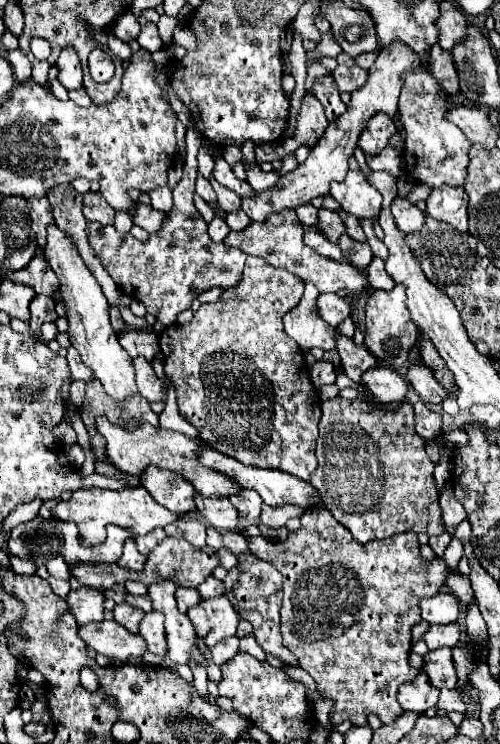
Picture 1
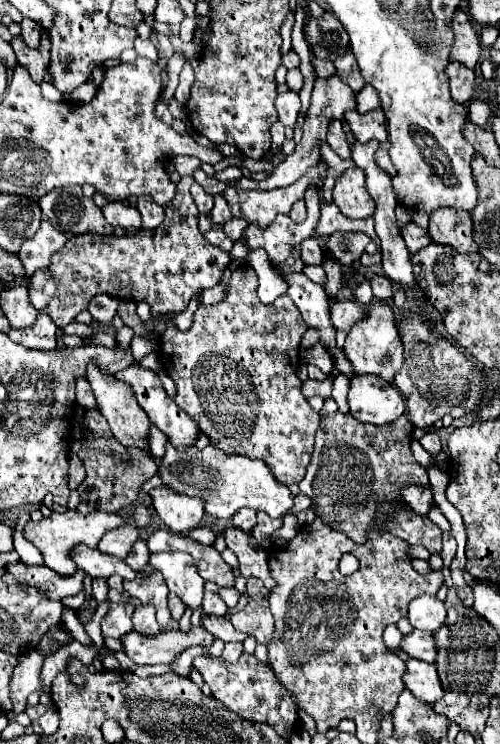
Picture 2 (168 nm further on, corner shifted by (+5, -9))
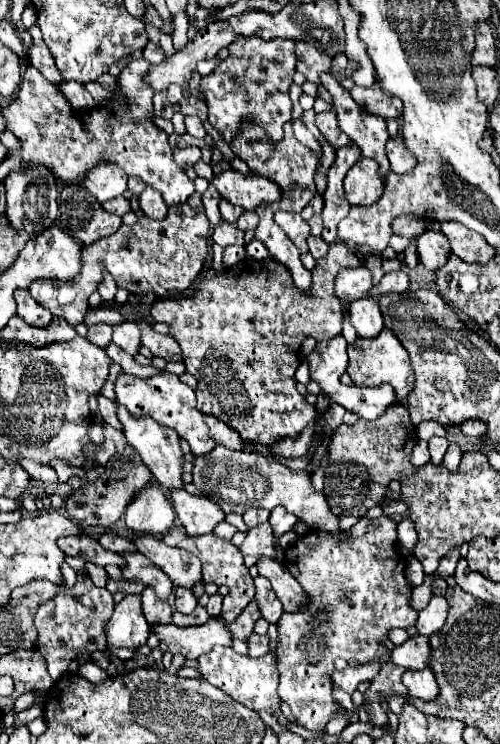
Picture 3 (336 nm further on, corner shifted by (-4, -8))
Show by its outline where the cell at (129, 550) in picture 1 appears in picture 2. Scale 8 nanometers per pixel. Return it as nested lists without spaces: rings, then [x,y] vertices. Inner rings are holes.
[[[79,547],[73,551],[75,563],[79,569],[85,569],[91,577],[111,577],[113,573],[121,575],[123,579],[131,581],[133,577],[137,577],[137,573],[133,569],[129,569],[129,565],[117,557],[109,557],[97,549],[89,549],[89,547]]]

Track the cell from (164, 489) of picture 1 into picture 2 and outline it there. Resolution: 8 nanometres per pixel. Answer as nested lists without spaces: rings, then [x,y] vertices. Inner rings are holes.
[[[155,487],[149,491],[153,499],[153,507],[157,517],[173,531],[173,533],[189,533],[203,519],[203,503],[197,497],[189,497],[185,493],[177,493],[169,487]]]

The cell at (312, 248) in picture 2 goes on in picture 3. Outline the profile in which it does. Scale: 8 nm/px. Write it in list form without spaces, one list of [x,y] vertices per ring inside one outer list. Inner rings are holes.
[[[310,236],[308,238],[308,246],[310,246],[310,254],[318,260],[318,258],[322,258],[322,256],[326,256],[326,252],[328,252],[328,244],[320,238],[320,236]]]

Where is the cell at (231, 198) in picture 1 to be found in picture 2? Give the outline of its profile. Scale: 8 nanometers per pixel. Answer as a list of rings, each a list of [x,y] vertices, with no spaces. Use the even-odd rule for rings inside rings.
[[[217,195],[217,197],[215,197],[215,205],[213,205],[213,209],[211,209],[209,217],[211,217],[211,221],[213,221],[215,225],[223,225],[225,221],[229,221],[229,219],[231,219],[229,205],[227,205],[225,197],[221,197],[221,195]]]

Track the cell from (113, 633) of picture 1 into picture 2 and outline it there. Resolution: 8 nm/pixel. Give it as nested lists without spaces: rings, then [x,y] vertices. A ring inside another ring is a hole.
[[[191,627],[189,635],[177,629],[165,631],[157,637],[145,637],[137,631],[127,633],[119,639],[123,643],[125,655],[137,665],[155,665],[155,663],[171,663],[183,649],[191,645],[209,647],[213,643],[213,635],[201,627]]]

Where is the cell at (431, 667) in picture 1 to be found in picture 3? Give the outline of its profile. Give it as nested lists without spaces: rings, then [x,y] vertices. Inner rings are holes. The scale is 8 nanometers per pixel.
[[[430,668],[406,670],[402,676],[402,682],[408,688],[408,694],[412,698],[430,702],[430,700],[434,700],[434,696],[438,696],[438,684],[436,684],[436,678]]]

